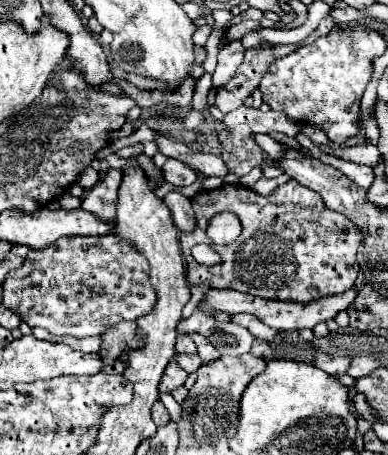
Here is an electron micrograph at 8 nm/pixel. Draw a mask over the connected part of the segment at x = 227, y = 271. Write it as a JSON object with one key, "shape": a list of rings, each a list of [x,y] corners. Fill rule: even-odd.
{"shape":[[[293,179],[267,197],[243,185],[221,185],[213,191],[201,191],[191,203],[197,229],[191,235],[181,235],[181,251],[187,261],[189,283],[207,281],[215,289],[235,289],[263,299],[307,303],[345,293],[357,279],[359,267],[355,255],[363,235],[345,215],[325,209],[317,193]],[[219,211],[235,213],[241,219],[243,233],[239,241],[231,245],[213,245],[221,255],[221,263],[205,267],[191,257],[191,247],[207,243],[207,221]]]}

